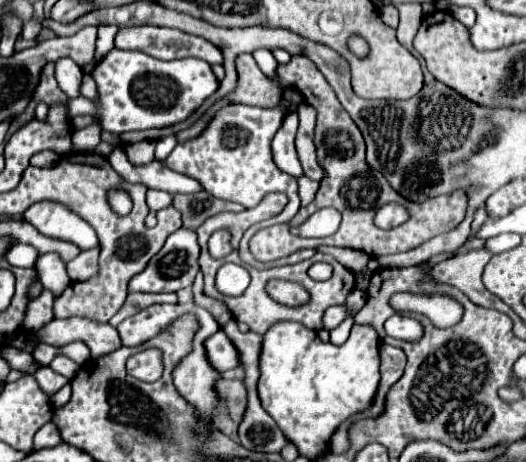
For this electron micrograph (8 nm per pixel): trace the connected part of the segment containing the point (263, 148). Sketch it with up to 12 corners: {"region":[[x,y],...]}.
{"region":[[224,106],[164,164],[208,194],[256,206],[282,192],[273,225],[300,208],[274,164],[288,106]]}

